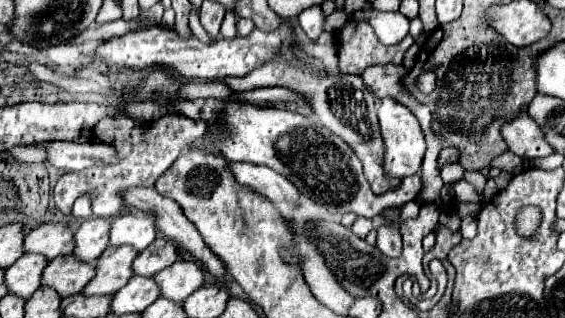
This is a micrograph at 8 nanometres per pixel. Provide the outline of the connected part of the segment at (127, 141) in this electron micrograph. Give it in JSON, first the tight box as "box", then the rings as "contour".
{"box":[55,117,207,218],"contour":[[[163,117],[155,121],[155,125],[143,125],[143,129],[135,129],[131,121],[103,121],[99,125],[99,133],[103,137],[115,137],[115,141],[97,141],[97,143],[109,143],[119,153],[117,165],[105,165],[105,167],[91,167],[81,173],[67,173],[59,177],[55,185],[55,205],[63,215],[71,215],[73,203],[77,197],[85,193],[91,195],[92,211],[96,217],[109,218],[124,208],[121,191],[127,187],[153,187],[157,177],[165,173],[171,163],[197,139],[203,137],[207,131],[207,125],[203,121],[187,121],[187,117]]]}

